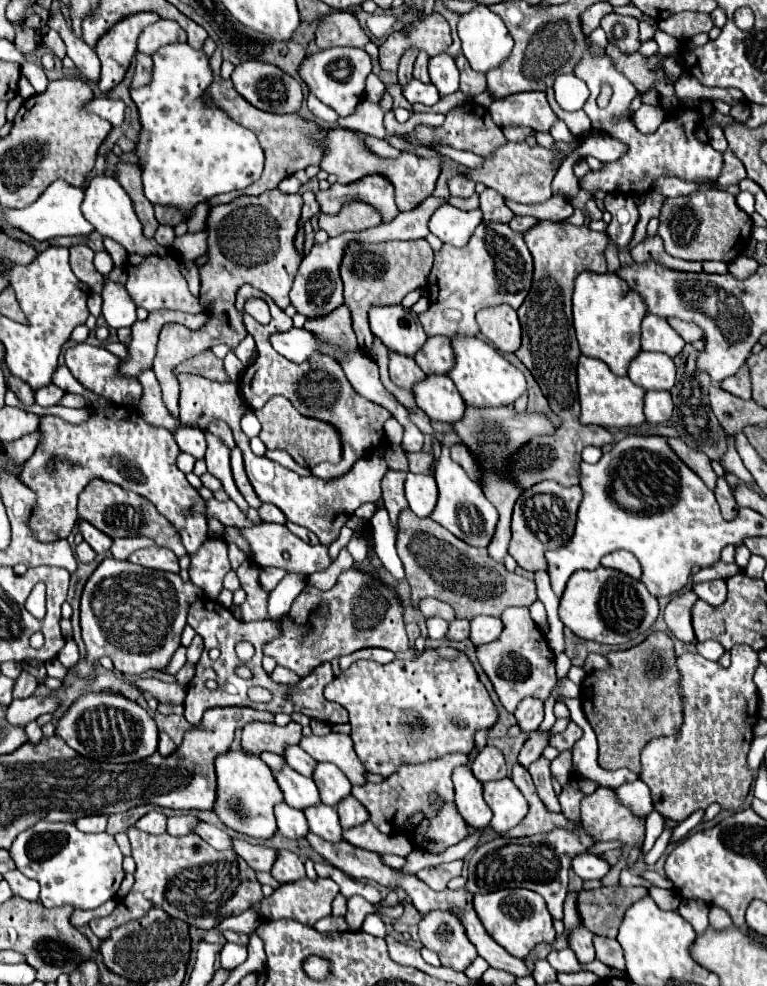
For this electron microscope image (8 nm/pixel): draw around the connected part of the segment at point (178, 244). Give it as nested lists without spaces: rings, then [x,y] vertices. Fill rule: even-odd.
[[[197,232],[197,234],[185,234],[175,240],[173,246],[185,260],[195,260],[205,254],[207,250],[207,232]]]

